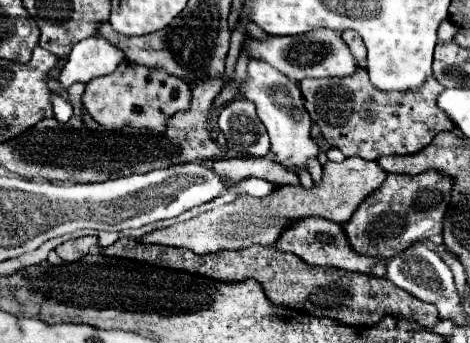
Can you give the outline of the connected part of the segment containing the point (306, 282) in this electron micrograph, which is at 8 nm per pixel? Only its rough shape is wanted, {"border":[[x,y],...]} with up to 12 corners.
{"border":[[120,237],[100,253],[224,283],[274,305],[374,327],[434,327],[436,305],[384,277],[252,245],[196,255]]}

